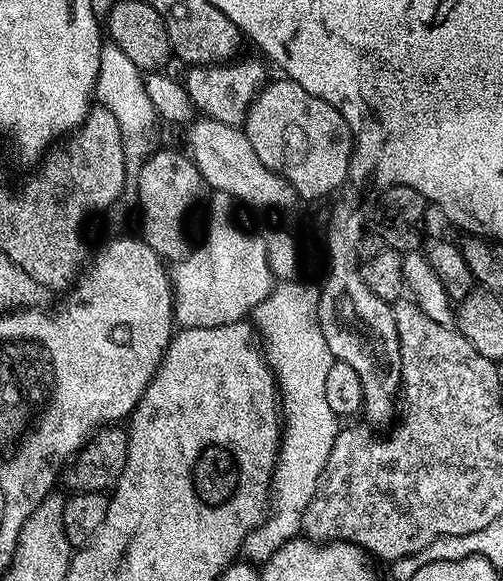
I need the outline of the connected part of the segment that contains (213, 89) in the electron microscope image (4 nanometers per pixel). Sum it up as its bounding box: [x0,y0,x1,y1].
[184,57,268,127]

